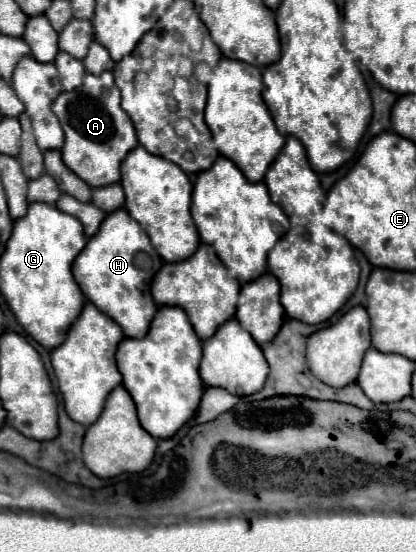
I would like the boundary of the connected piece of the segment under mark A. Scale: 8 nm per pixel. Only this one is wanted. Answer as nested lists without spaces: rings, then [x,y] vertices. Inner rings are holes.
[[[86,74],[80,90],[60,92],[52,104],[52,112],[58,116],[66,136],[64,148],[60,150],[64,164],[92,188],[120,182],[120,164],[138,146],[138,140],[128,114],[120,106],[120,90],[114,74]]]

